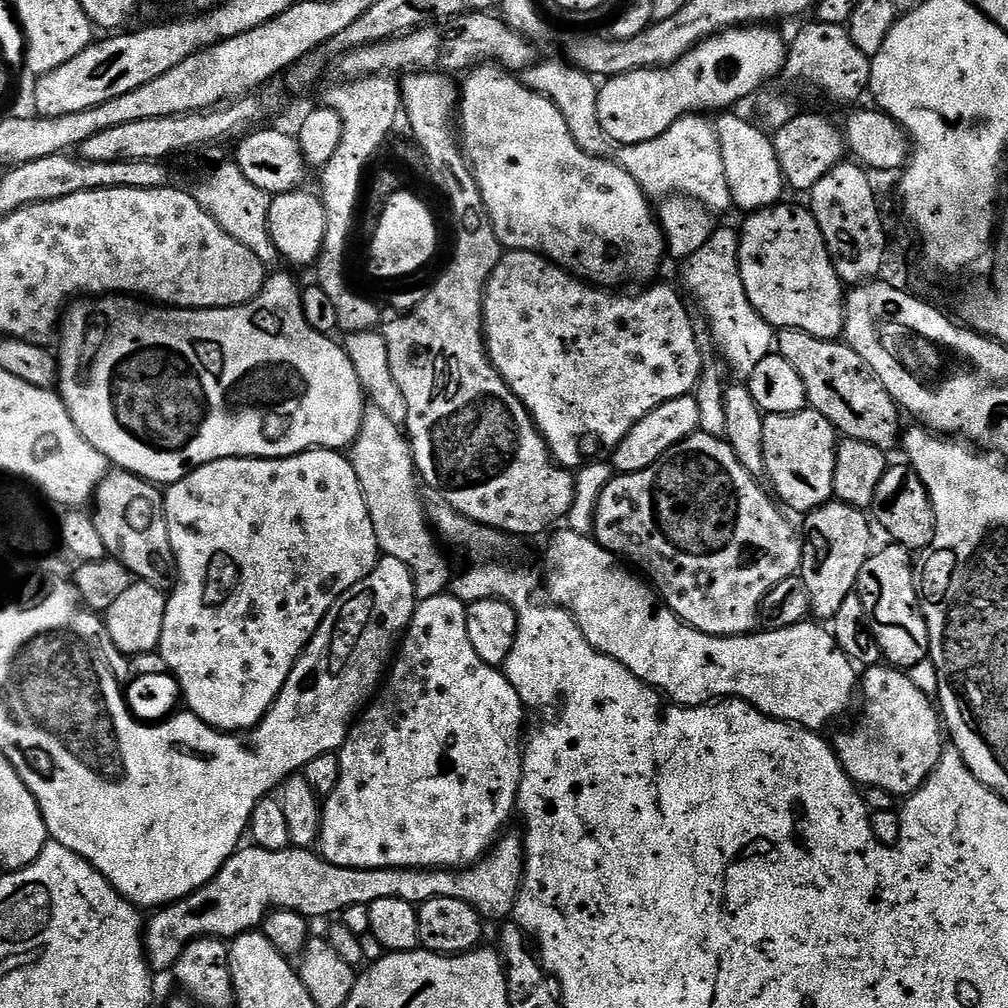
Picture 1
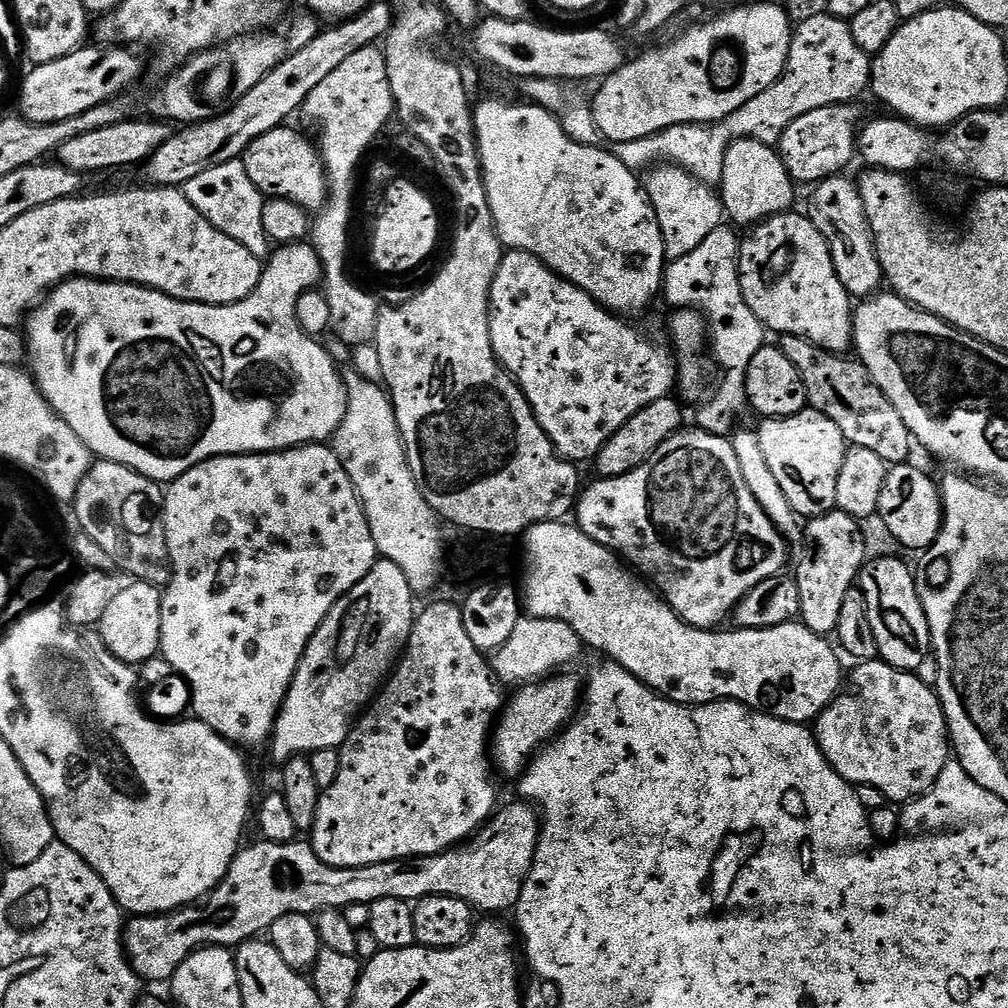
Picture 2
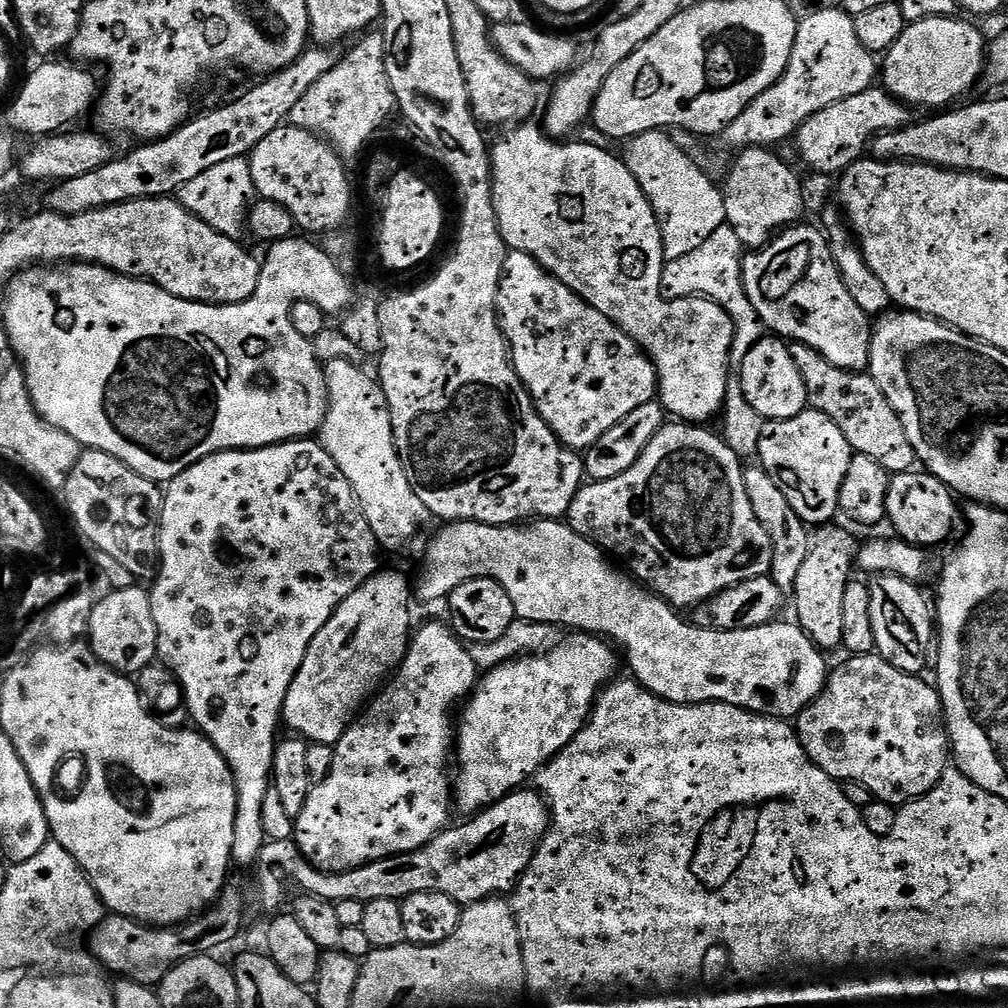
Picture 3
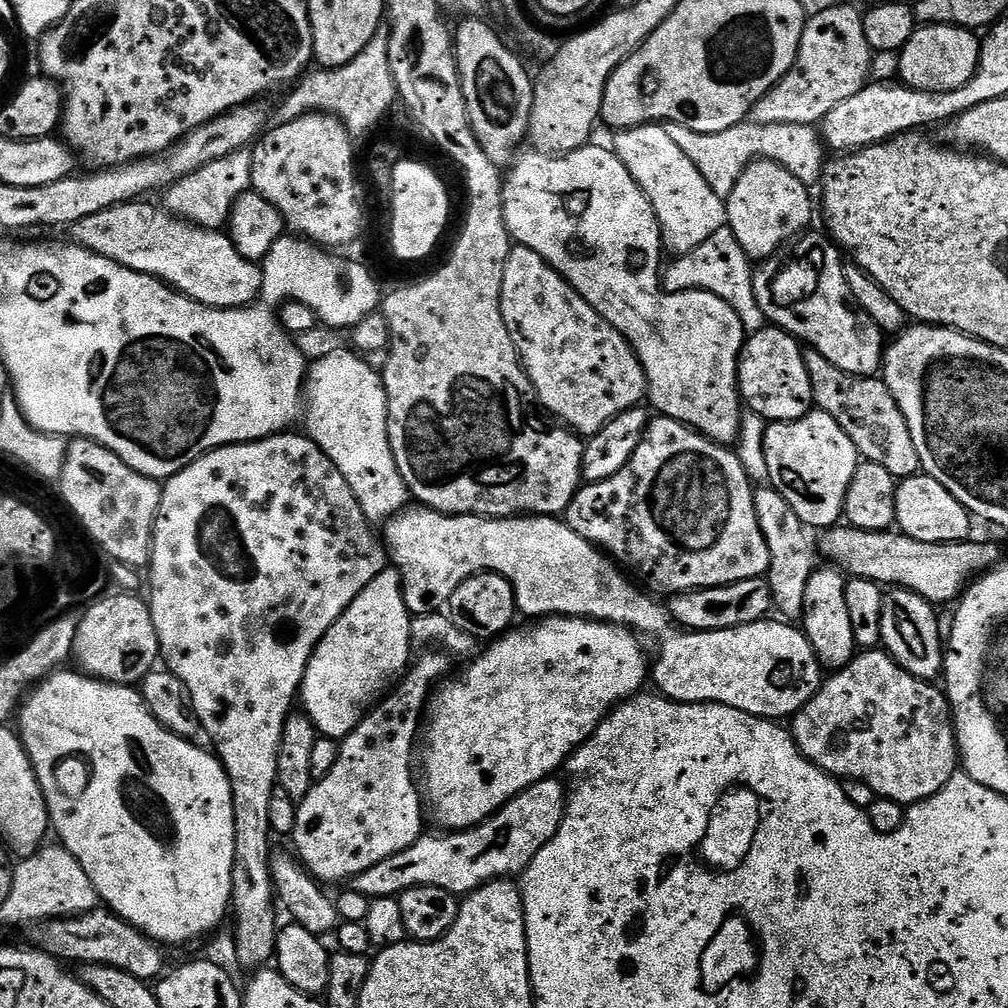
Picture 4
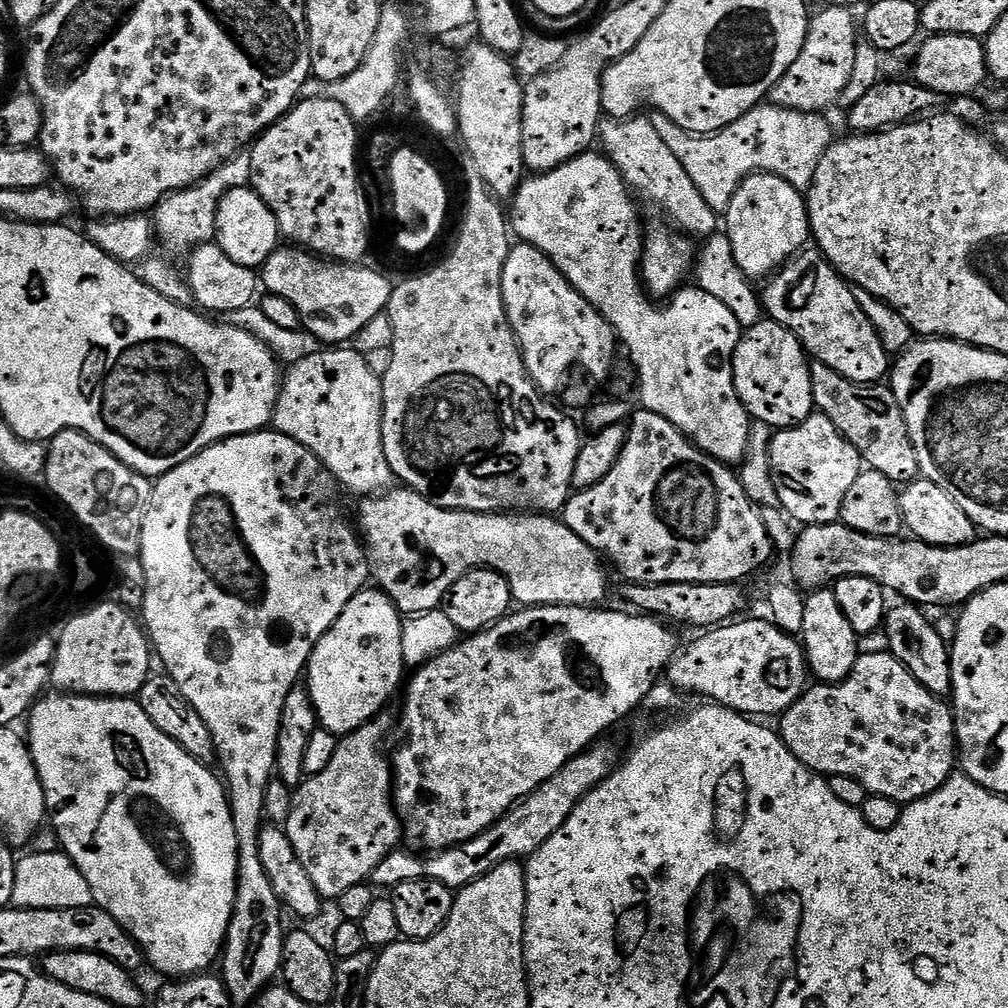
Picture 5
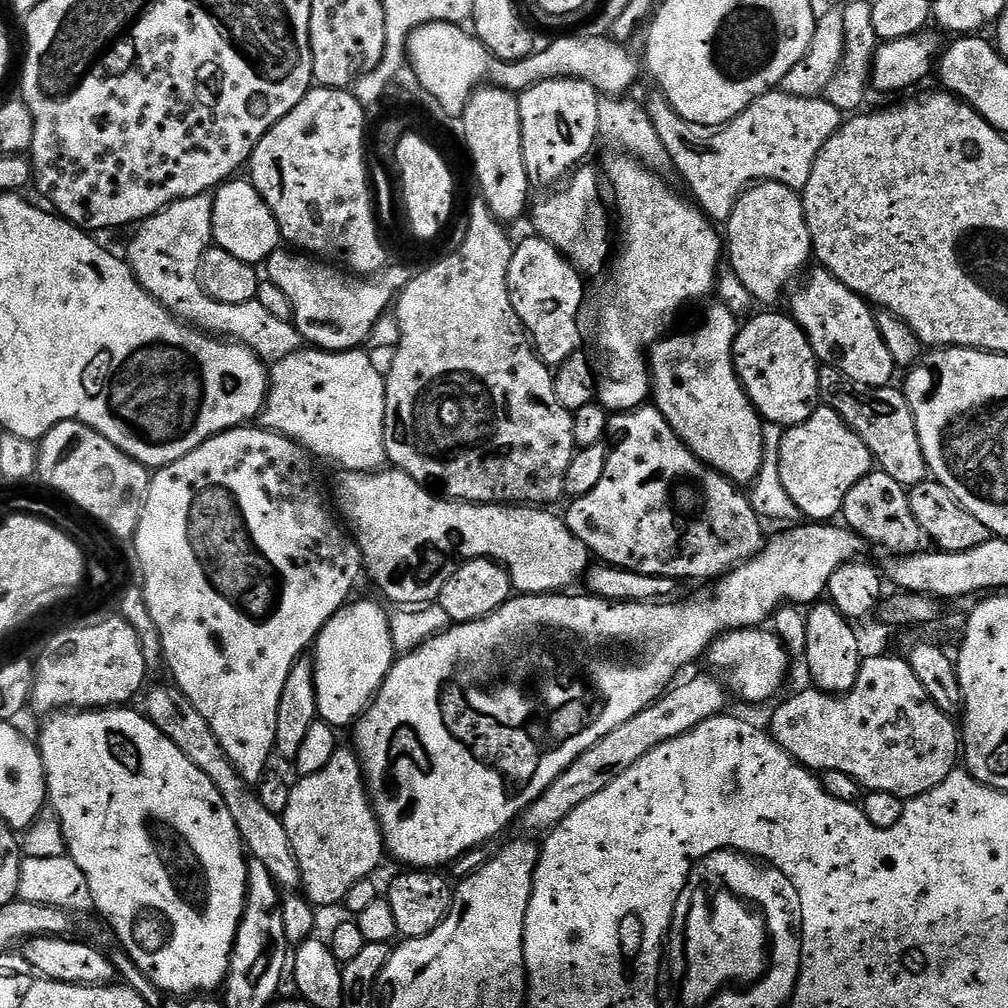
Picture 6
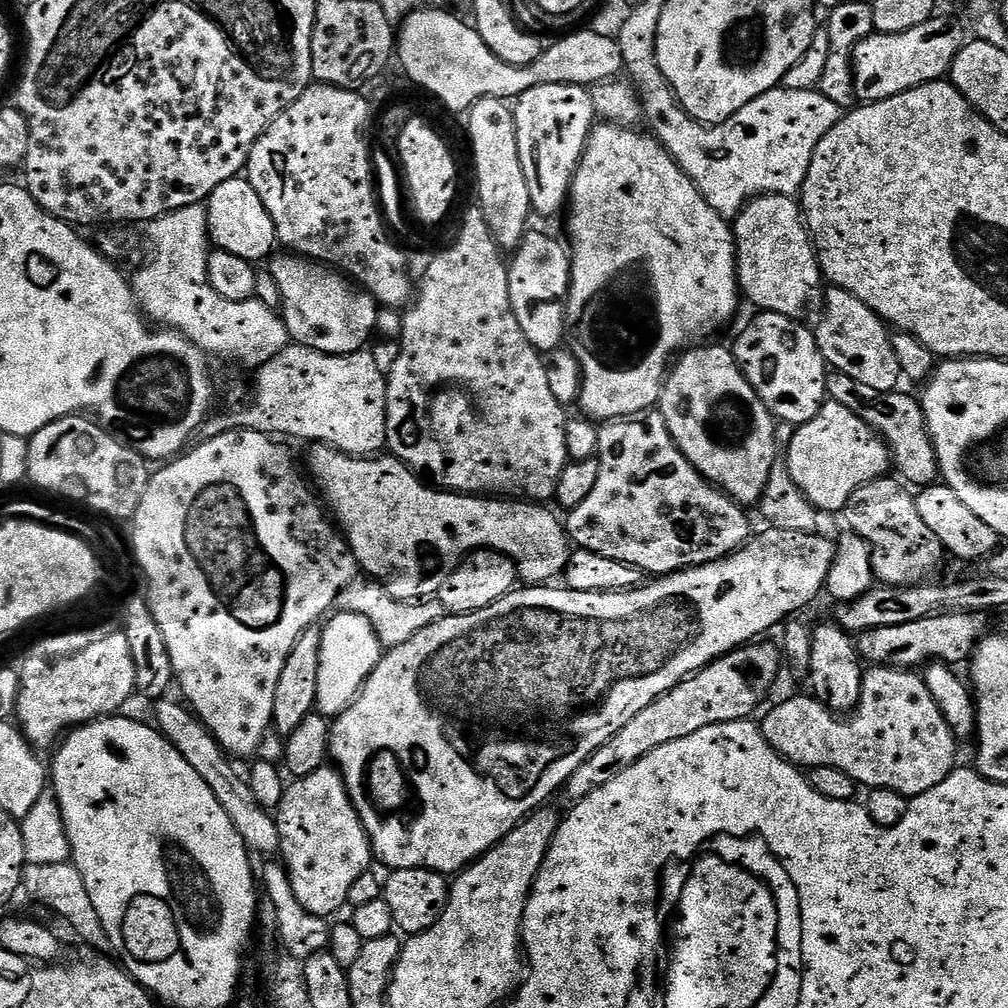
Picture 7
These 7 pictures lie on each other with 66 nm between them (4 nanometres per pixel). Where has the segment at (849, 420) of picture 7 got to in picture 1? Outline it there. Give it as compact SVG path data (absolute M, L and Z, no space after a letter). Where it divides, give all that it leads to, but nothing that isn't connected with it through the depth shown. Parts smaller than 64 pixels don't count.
M810 406L789 416L765 415L764 472L772 479L775 495L785 509L807 514L833 499L837 443L836 427Z

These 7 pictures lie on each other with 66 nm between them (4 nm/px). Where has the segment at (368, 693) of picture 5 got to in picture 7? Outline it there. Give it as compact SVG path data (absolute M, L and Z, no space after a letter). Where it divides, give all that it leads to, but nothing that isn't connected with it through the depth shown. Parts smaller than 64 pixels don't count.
M337 611L335 615L328 625L323 625L320 633L322 650L318 660L316 707L319 715L329 718L342 715L353 704L382 655L378 634L374 626L370 626L370 622L362 618L362 614Z

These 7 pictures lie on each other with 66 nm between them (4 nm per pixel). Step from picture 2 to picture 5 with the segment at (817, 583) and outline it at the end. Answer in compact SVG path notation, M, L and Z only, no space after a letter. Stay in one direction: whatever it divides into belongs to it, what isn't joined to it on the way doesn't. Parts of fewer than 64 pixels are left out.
M809 591L804 605L806 619L803 623L802 647L809 673L821 684L842 682L850 674L850 670L854 670L854 662L862 654L861 641L856 635L854 626L846 622L846 614L842 614L842 606L835 591Z

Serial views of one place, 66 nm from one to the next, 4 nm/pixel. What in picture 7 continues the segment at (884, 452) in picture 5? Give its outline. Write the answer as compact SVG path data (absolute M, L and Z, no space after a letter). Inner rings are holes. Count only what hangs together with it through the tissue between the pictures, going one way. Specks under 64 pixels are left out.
M832 370L828 374L828 400L836 400L846 410L858 414L876 431L877 436L888 446L891 463L900 473L901 481L915 486L931 486L941 479L940 467L932 439L926 426L924 411L915 395L907 396L903 390L875 392L861 384L854 384L849 376ZM909 480L909 481L908 481ZM912 483L912 484L911 484Z

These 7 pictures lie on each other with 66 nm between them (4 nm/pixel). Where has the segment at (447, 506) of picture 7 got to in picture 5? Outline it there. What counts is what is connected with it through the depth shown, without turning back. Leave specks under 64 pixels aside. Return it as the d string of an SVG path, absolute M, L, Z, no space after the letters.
M403 486L361 499L359 503L358 528L366 541L371 563L375 565L375 583L395 601L401 613L436 612L439 604L441 607L447 601L454 582L475 568L493 568L506 577L513 601L520 606L537 608L543 604L557 604L579 608L605 603L603 600L608 592L608 580L600 565L601 557L590 545L582 542L582 538L578 538L578 534L574 534L567 524L551 515L460 512L457 508L440 508L431 504L425 496Z

